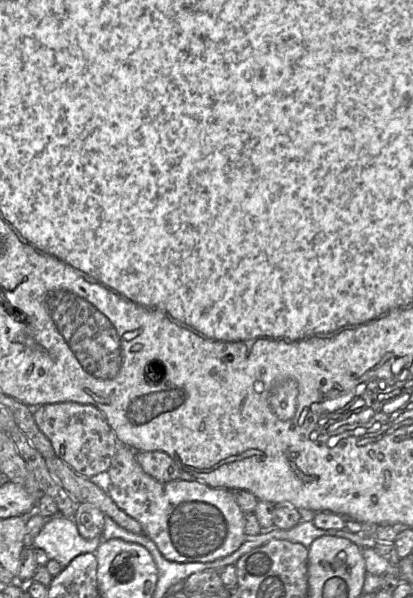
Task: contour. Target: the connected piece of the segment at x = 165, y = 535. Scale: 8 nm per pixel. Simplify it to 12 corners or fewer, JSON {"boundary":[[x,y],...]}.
{"boundary":[[118,444],[100,487],[175,562],[246,540],[228,489],[159,482]]}

